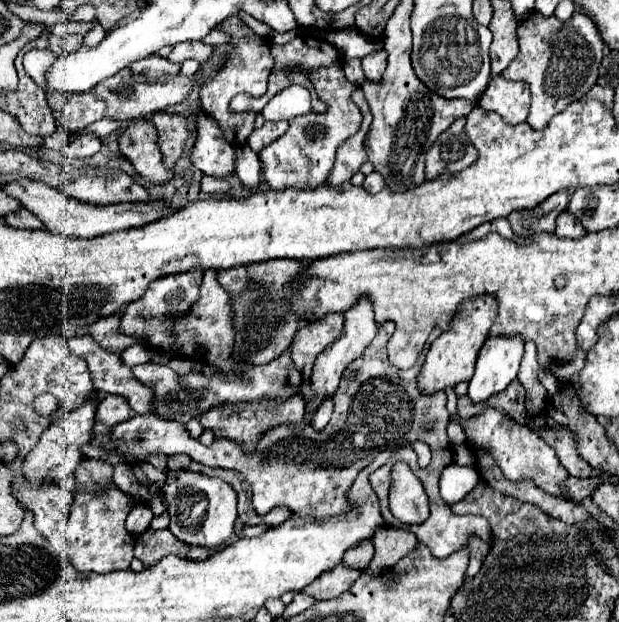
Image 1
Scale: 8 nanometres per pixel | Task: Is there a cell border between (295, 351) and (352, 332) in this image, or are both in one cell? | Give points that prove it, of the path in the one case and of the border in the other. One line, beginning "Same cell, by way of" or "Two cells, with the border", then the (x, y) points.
Two cells, with the border (309, 379), (318, 356), (326, 349), (326, 346), (332, 344), (340, 336), (344, 325), (343, 313)

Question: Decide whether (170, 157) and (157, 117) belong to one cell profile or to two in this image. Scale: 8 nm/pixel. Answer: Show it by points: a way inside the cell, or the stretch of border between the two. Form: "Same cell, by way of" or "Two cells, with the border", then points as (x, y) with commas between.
Same cell, by way of (178, 150)

